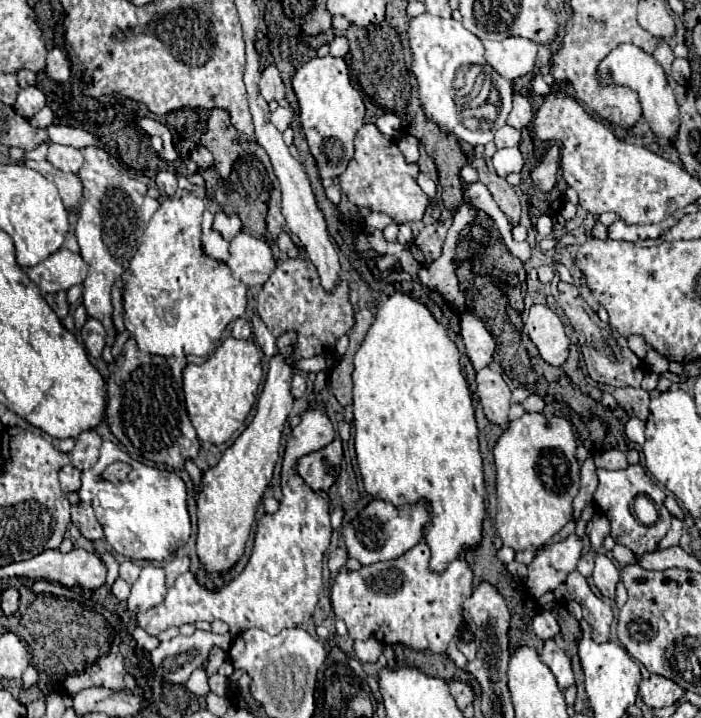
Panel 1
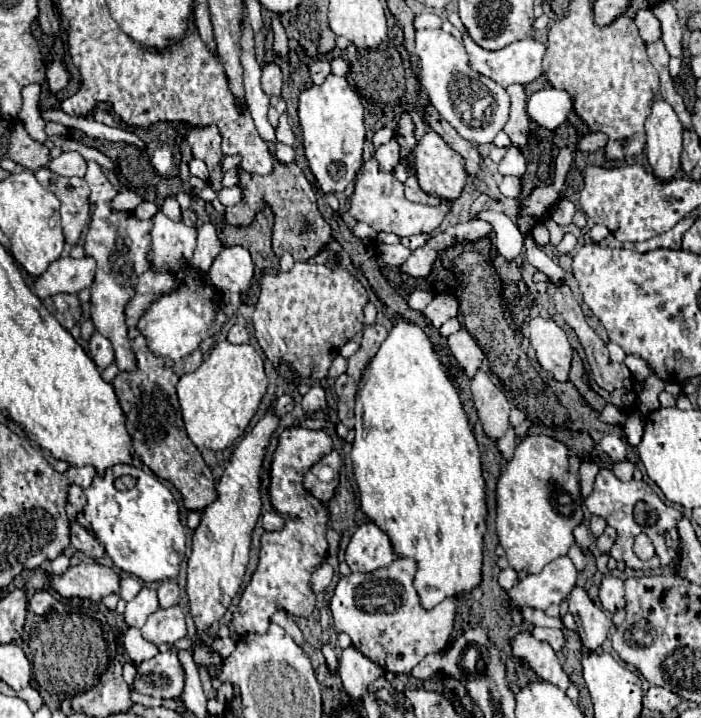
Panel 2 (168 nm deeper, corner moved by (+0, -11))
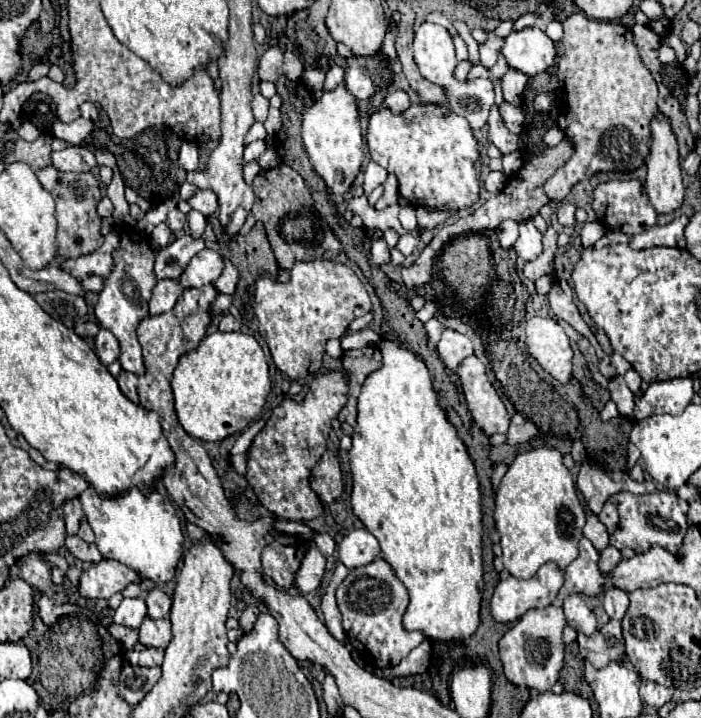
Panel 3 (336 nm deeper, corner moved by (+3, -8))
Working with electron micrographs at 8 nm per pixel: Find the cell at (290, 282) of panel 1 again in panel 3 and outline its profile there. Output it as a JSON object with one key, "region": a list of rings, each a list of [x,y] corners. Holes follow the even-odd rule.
{"region":[[[324,259],[296,261],[288,283],[278,283],[278,281],[272,281],[270,277],[260,277],[256,281],[254,313],[260,321],[260,333],[268,341],[276,367],[282,373],[286,373],[290,379],[304,379],[308,375],[318,373],[318,369],[322,367],[322,355],[324,355],[322,351],[326,341],[332,337],[340,339],[346,333],[352,319],[366,315],[370,307],[372,307],[370,297],[362,281],[356,277],[356,273],[348,265],[334,263],[334,261],[324,261]]]}

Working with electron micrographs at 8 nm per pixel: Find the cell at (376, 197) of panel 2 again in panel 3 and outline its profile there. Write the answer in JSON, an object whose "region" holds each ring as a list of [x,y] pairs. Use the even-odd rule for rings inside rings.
{"region":[[[406,207],[400,211],[400,223],[404,229],[416,229],[417,219],[414,213],[414,207]]]}

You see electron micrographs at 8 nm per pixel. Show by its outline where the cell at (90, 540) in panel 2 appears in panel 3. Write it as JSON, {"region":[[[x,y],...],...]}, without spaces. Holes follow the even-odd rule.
{"region":[[[74,535],[74,537],[66,537],[66,549],[68,549],[76,559],[80,559],[80,561],[98,563],[98,561],[102,559],[102,555],[98,553],[96,545],[94,545],[94,543],[90,545],[90,543],[82,541],[78,535]]]}

